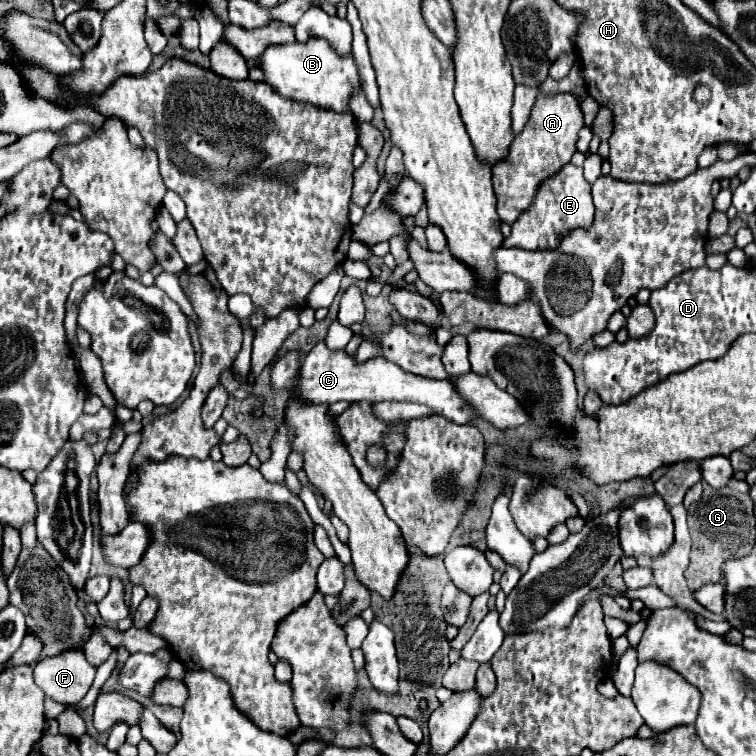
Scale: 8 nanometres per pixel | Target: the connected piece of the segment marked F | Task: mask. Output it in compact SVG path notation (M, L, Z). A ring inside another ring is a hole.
M71 650L39 662L33 678L47 698L61 704L75 704L87 694L95 678L95 668L85 660L81 650Z

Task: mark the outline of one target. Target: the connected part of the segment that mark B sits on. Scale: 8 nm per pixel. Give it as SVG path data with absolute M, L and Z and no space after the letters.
M309 38L305 44L293 42L285 46L269 46L261 56L261 70L265 72L267 84L281 96L333 112L349 112L349 100L353 92L361 88L353 54L339 56L337 50L321 38Z

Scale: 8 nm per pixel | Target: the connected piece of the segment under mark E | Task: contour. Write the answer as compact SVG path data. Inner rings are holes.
M567 164L561 174L545 180L539 190L537 198L527 212L519 216L513 224L513 234L503 242L505 248L525 248L525 250L543 250L543 248L557 248L559 236L567 234L579 226L591 226L593 222L593 200L591 200L591 184L583 178L583 168ZM551 192L551 194L547 194Z

